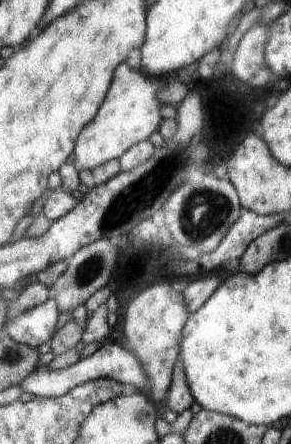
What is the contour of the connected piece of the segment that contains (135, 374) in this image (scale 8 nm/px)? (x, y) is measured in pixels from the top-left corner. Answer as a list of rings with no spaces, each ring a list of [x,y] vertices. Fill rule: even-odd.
[[[106,342],[90,357],[80,359],[78,363],[74,363],[71,367],[59,371],[51,371],[47,367],[39,368],[38,371],[34,371],[33,375],[28,375],[26,379],[22,379],[22,383],[19,383],[19,389],[23,391],[25,397],[56,398],[65,395],[74,387],[101,378],[114,379],[118,383],[122,383],[128,390],[147,393],[145,390],[146,385],[148,385],[148,377],[142,369],[138,357],[127,347],[120,347],[120,345],[115,345],[113,342]]]

